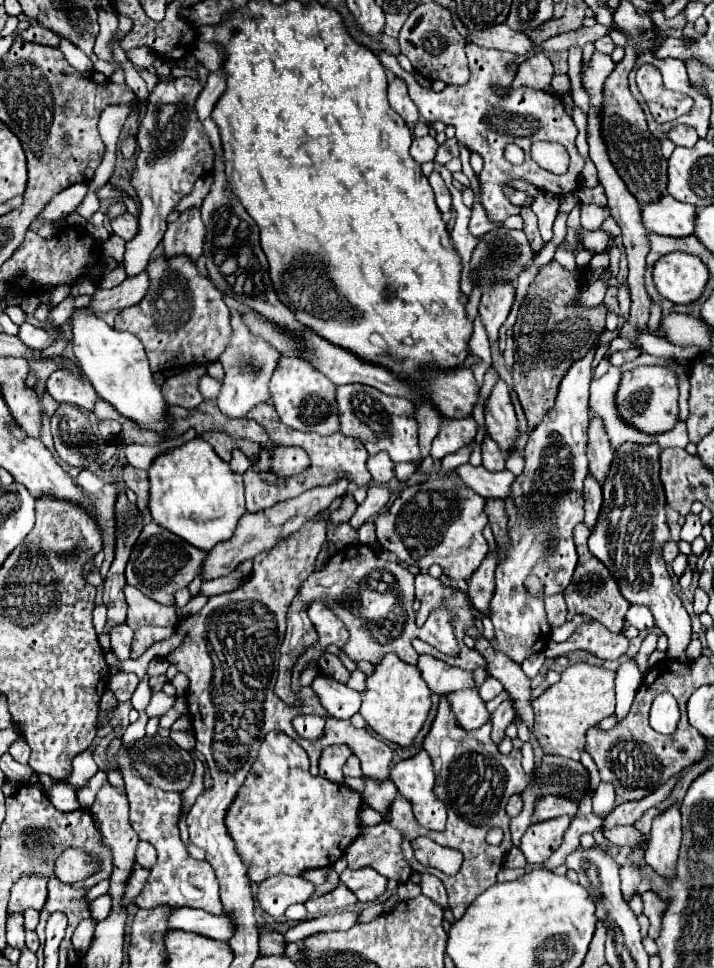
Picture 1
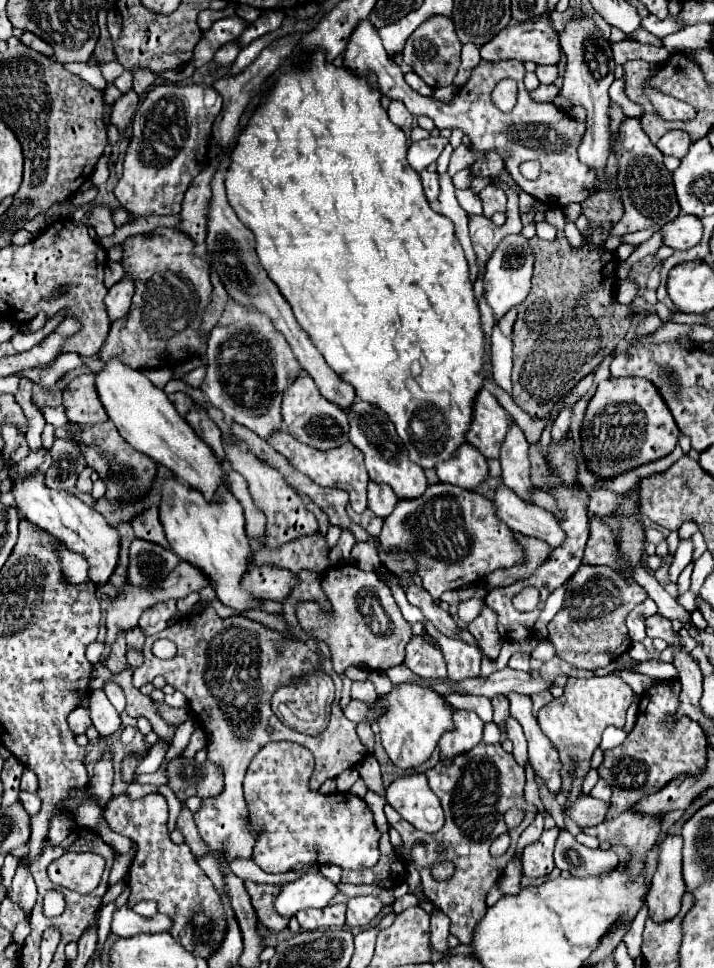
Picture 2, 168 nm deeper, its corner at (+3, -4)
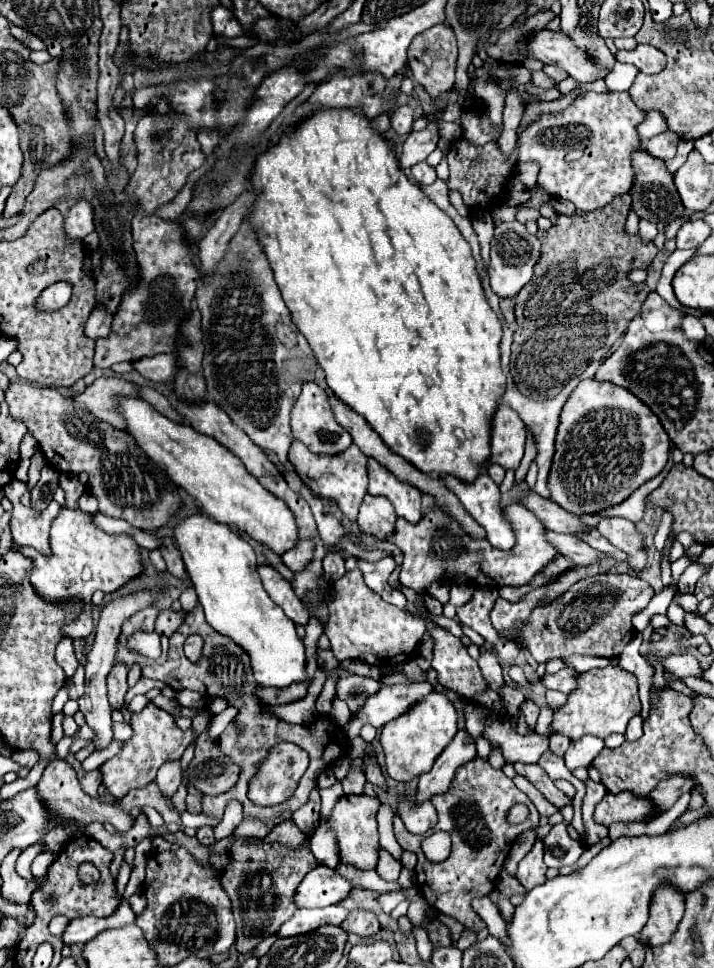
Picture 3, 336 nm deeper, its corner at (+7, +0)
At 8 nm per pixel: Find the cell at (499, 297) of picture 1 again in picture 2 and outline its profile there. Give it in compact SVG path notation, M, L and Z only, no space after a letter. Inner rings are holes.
M521 233L503 237L501 243L495 247L491 259L487 261L487 271L485 271L485 295L487 295L487 303L495 313L495 319L501 319L511 307L517 307L529 295L533 261L535 255L529 247L529 239L525 239Z

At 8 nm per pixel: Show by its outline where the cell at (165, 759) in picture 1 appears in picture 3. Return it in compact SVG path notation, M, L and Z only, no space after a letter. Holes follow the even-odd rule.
M203 733L197 739L195 757L185 771L185 783L193 785L203 795L219 795L229 791L239 777L239 767L227 759L215 741Z

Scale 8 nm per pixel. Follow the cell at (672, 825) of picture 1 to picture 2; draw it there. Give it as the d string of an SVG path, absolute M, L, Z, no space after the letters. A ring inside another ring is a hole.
M671 835L659 845L659 865L647 895L649 919L655 923L673 919L681 909L681 899L685 893L685 881L681 875L681 847L683 839Z

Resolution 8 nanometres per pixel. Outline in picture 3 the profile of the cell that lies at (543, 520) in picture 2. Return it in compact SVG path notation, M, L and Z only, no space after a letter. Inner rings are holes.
M545 529L545 539L567 559L571 559L577 565L591 565L595 559L601 557L597 549L591 549L585 541L571 533L555 533L551 529Z

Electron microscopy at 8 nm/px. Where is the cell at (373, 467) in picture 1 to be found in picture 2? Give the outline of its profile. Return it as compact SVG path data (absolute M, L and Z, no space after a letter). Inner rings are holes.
M369 483L369 495L367 495L367 507L375 513L375 517L389 517L391 511L395 509L397 497L391 493L391 487L379 485L379 483Z

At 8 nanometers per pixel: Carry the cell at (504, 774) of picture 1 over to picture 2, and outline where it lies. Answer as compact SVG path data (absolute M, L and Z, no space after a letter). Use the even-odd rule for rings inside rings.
M479 743L469 753L455 757L447 767L443 763L437 763L435 769L427 771L427 781L445 811L445 825L441 831L433 835L401 831L401 819L395 819L395 809L385 805L385 815L389 825L399 831L405 849L413 857L413 865L421 873L425 897L451 919L451 935L455 935L461 943L471 943L475 923L479 923L479 919L483 919L483 911L487 911L485 897L489 889L497 883L497 879L503 875L507 863L513 859L517 839L529 827L529 823L533 823L537 809L529 805L523 797L525 771L515 763L511 753L503 751L501 745ZM511 807L525 809L525 821L519 827L507 831L503 813ZM503 833L511 835L511 847L505 855L491 857L491 841ZM437 845L443 845L445 853L439 855L435 851ZM441 861L449 861L455 865L455 873L447 881L437 881L431 875L431 867Z

